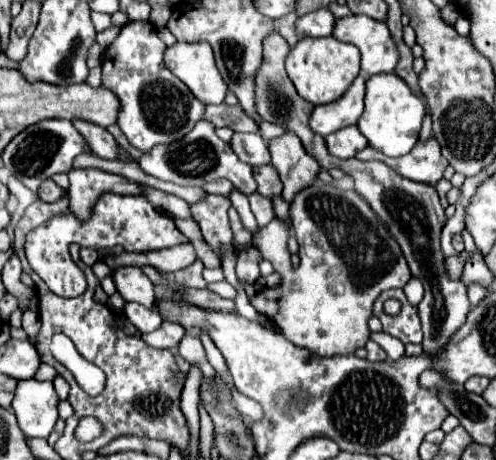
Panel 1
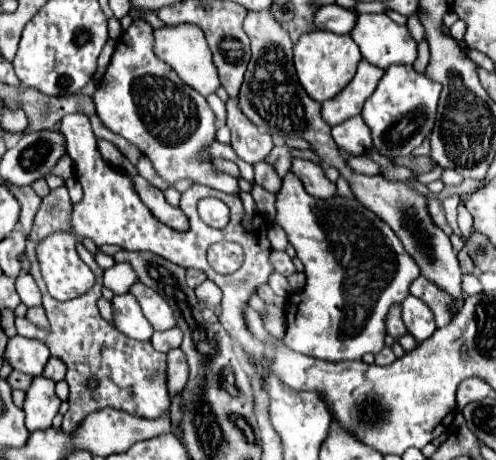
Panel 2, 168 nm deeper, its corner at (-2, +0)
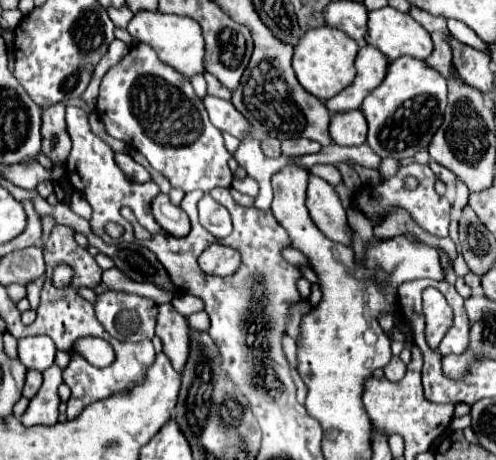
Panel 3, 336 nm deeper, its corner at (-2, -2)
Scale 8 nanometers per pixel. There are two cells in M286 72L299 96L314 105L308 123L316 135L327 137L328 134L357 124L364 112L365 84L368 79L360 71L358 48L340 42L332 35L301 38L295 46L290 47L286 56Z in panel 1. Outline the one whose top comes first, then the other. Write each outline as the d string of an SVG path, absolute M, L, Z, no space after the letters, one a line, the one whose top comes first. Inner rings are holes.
M332 35L301 38L295 46L290 47L286 56L286 72L301 98L314 106L329 104L339 100L359 76L360 53L352 44L340 42Z
M360 72L349 90L339 100L314 106L308 122L312 132L327 137L328 134L338 132L342 128L356 125L364 112L364 94L367 79L368 76Z

